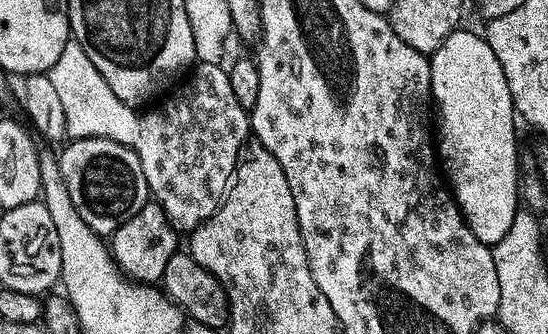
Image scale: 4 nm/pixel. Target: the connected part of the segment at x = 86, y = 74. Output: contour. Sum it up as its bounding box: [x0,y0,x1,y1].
[50,41,140,147]

